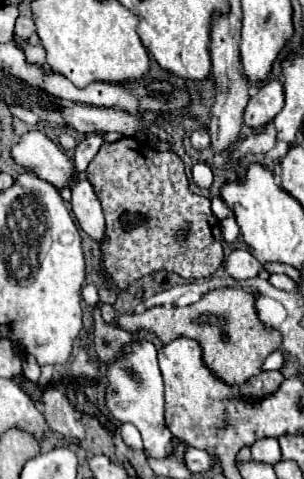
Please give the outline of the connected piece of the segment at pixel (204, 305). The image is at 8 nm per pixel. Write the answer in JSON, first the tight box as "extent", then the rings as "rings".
{"extent":[115,288,281,386],"rings":[[[221,288],[203,294],[203,298],[189,306],[153,306],[143,314],[123,314],[115,322],[127,332],[149,330],[159,336],[159,340],[171,342],[173,338],[187,336],[201,342],[205,364],[229,386],[241,386],[249,378],[261,372],[265,358],[281,346],[281,332],[267,328],[255,308],[255,292],[245,292],[241,288]]]}

